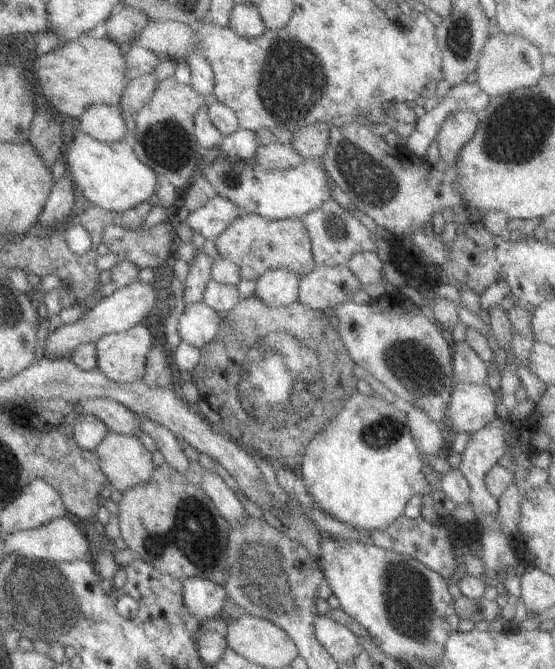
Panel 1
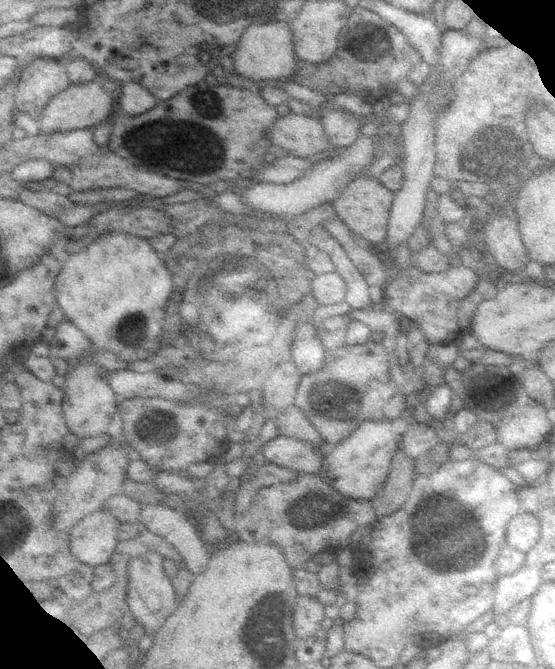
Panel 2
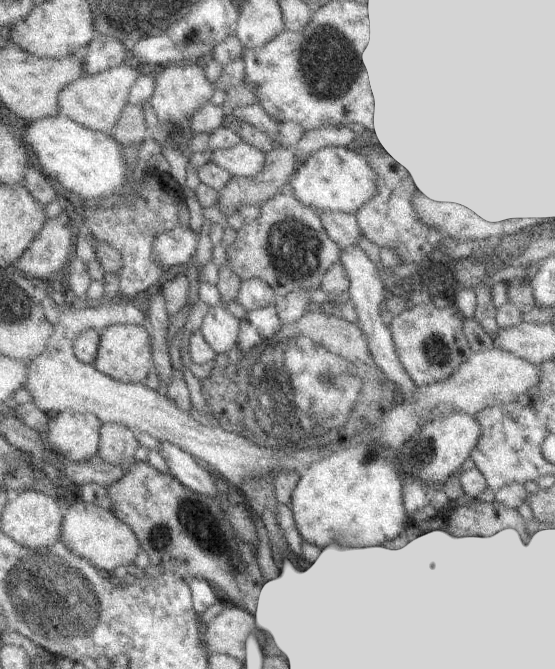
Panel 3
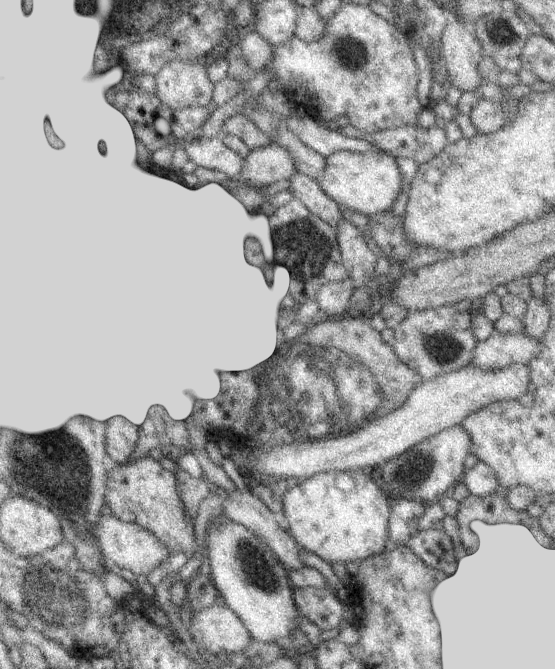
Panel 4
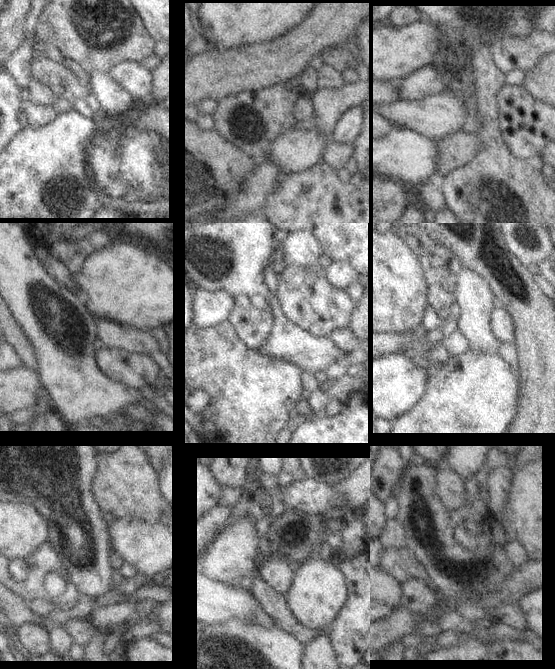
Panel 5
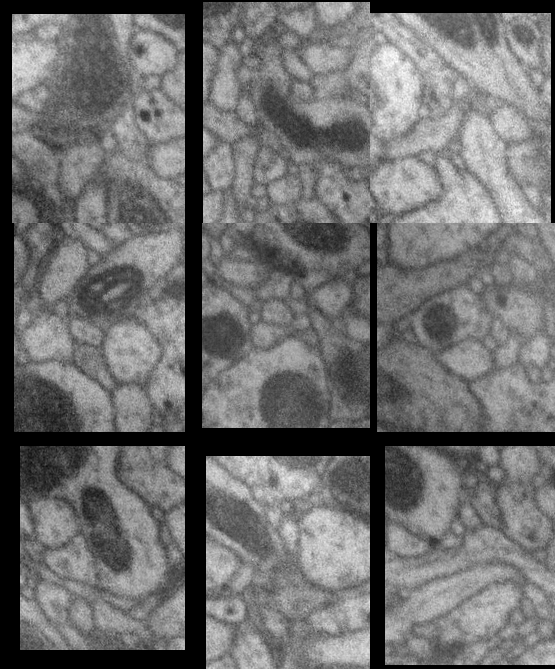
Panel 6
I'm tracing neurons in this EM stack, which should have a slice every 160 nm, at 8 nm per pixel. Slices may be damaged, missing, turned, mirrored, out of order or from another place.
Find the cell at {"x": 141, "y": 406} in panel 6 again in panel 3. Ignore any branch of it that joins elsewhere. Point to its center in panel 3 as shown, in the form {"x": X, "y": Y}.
{"x": 116, "y": 446}

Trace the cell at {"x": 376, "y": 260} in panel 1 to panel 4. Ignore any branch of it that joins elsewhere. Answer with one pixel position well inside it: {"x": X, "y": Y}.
{"x": 303, "y": 187}

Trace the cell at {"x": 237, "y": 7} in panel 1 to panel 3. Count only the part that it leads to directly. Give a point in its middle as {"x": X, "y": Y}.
{"x": 258, "y": 21}

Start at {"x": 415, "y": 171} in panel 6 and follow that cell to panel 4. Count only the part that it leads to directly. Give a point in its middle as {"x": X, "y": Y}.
{"x": 369, "y": 183}

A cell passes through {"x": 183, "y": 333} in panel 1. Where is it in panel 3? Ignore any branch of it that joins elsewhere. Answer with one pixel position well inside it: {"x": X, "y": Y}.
{"x": 219, "y": 328}

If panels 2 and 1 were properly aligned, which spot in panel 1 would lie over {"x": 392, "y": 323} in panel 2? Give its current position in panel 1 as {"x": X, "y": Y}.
{"x": 191, "y": 258}

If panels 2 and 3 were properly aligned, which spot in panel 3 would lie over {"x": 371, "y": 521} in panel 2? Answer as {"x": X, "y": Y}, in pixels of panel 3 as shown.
{"x": 351, "y": 139}

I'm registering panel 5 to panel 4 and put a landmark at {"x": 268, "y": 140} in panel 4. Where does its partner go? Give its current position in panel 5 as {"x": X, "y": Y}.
{"x": 440, "y": 577}

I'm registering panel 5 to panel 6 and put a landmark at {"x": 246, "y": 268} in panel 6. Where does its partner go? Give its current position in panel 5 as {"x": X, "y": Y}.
{"x": 28, "y": 58}

